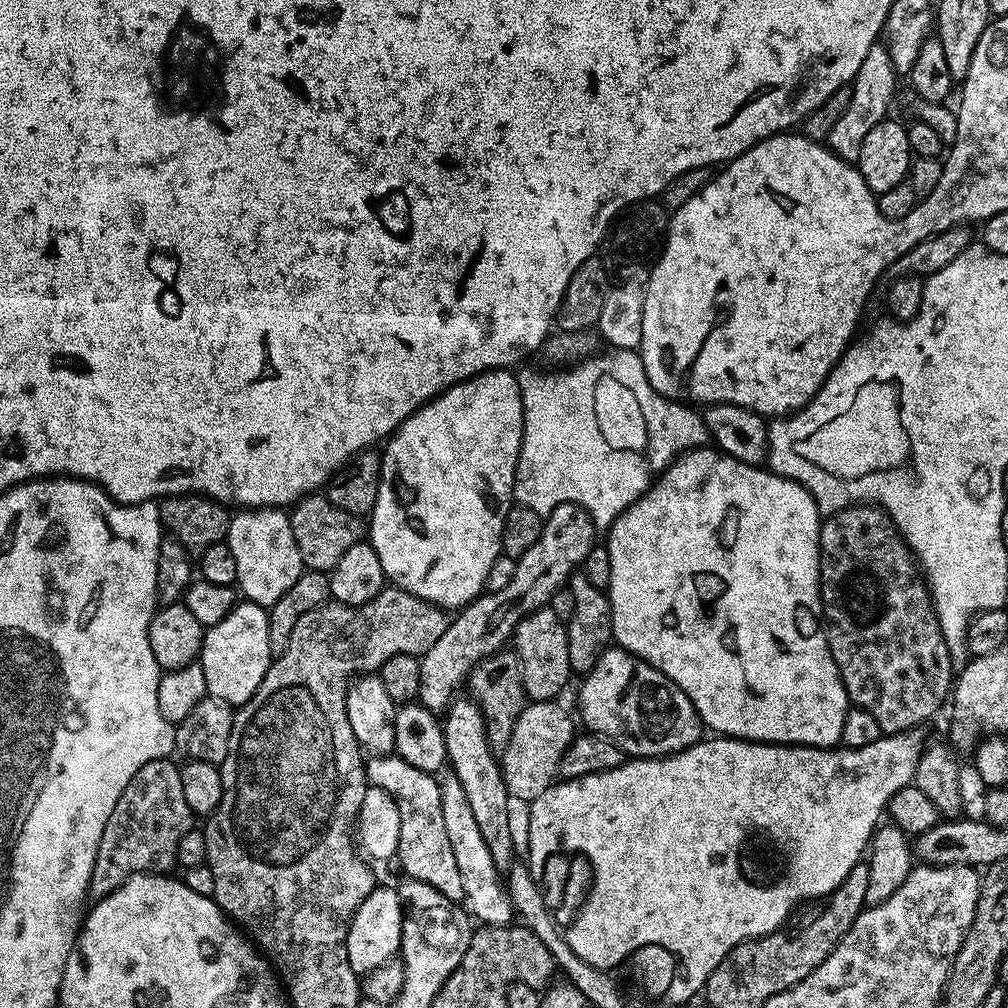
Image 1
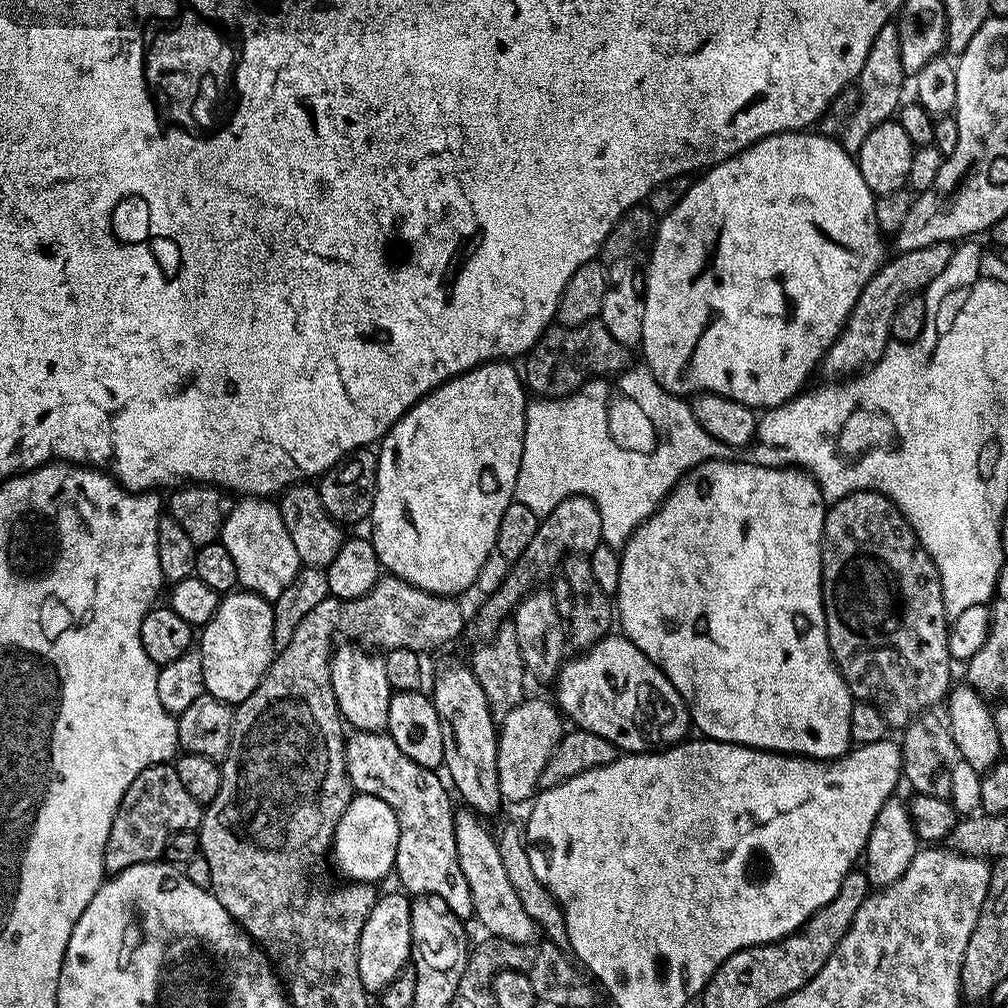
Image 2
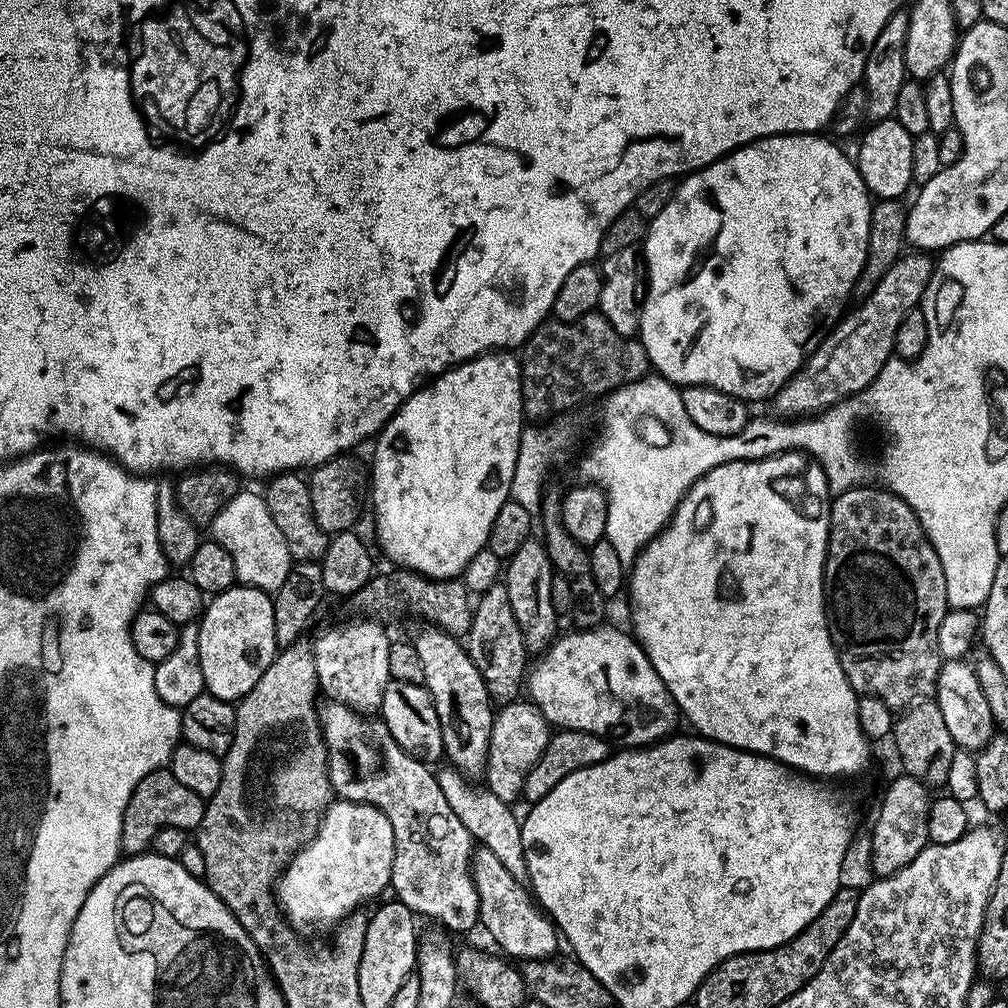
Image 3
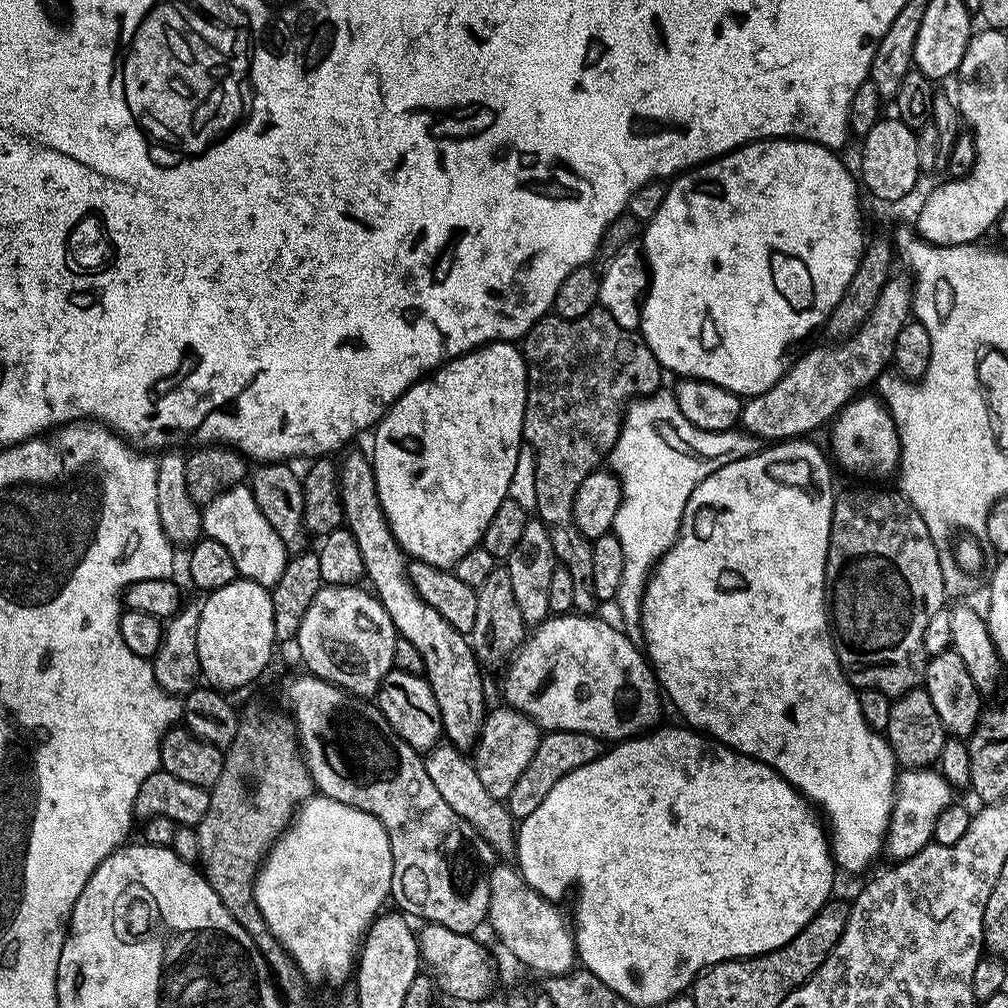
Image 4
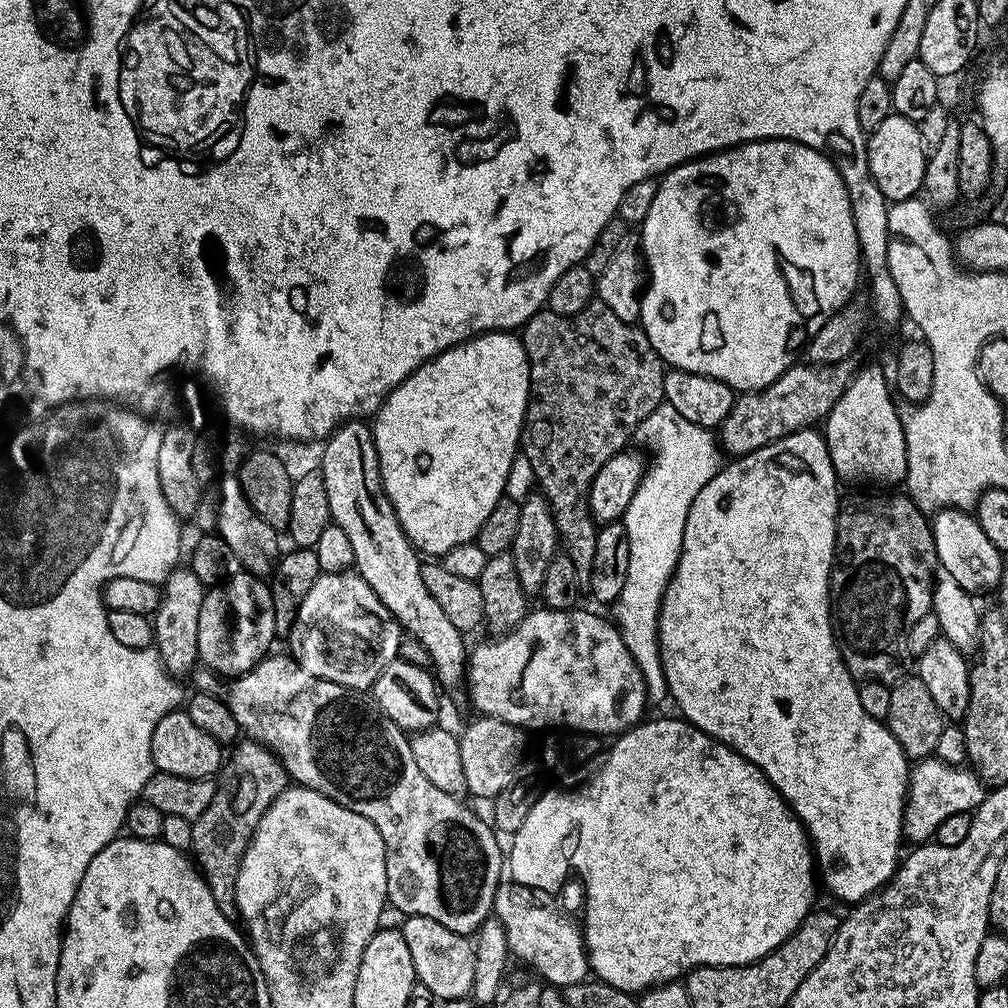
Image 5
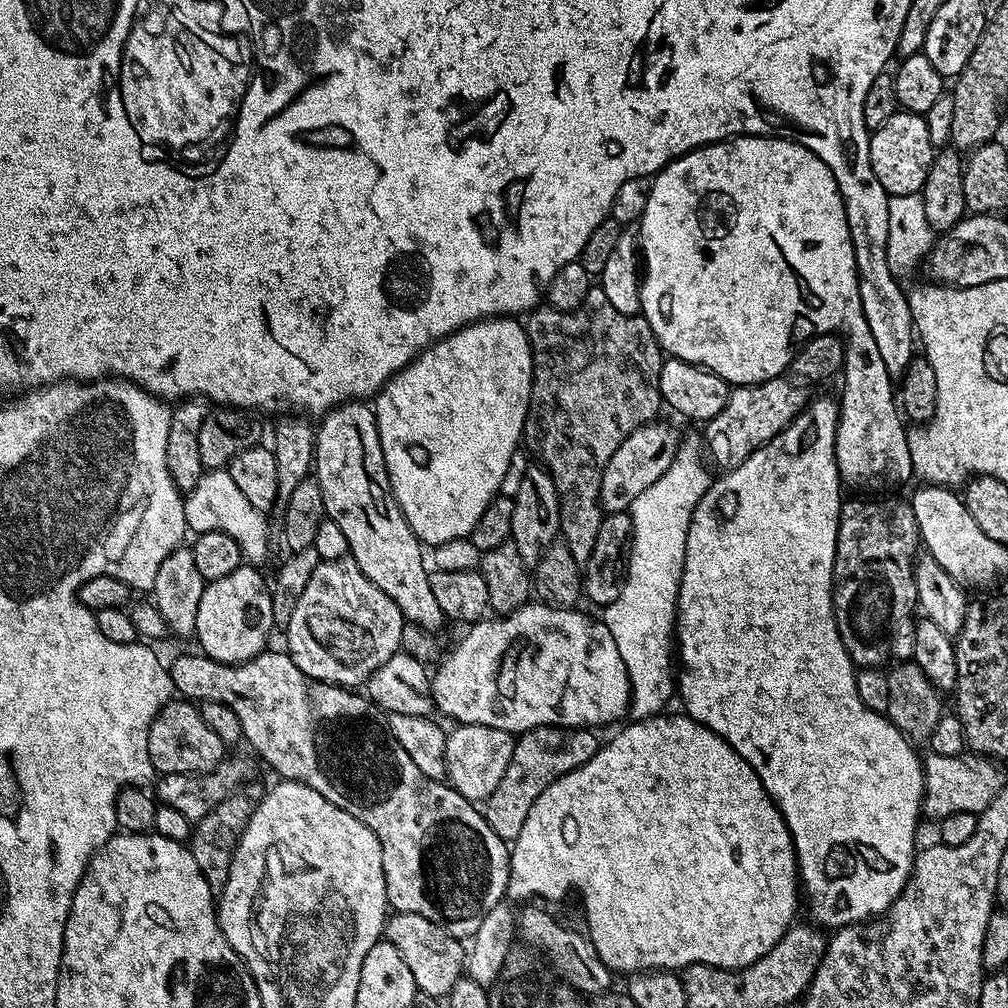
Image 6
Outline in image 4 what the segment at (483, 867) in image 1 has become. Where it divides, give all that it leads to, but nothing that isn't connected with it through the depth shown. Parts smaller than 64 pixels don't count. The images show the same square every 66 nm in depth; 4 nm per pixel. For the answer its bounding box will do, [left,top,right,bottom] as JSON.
[487,862,577,977]

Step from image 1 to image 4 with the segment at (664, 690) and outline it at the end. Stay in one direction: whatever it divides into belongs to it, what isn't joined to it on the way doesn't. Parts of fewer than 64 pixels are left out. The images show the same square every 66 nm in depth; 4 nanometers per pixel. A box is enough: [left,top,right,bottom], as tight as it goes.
[503,614,662,742]

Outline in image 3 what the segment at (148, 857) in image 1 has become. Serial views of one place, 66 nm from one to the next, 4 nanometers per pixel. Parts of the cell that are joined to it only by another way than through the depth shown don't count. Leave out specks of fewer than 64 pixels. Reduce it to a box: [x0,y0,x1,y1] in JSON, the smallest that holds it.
[121,767,205,854]

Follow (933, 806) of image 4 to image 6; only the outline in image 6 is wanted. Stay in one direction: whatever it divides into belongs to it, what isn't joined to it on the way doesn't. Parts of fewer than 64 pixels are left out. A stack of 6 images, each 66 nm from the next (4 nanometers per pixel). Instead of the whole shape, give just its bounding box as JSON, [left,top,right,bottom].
[922,751,1006,822]

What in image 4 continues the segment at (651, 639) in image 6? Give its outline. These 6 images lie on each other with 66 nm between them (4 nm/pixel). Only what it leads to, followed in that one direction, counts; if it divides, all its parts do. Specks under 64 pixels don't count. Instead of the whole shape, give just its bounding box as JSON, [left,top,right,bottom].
[610,390,762,626]

